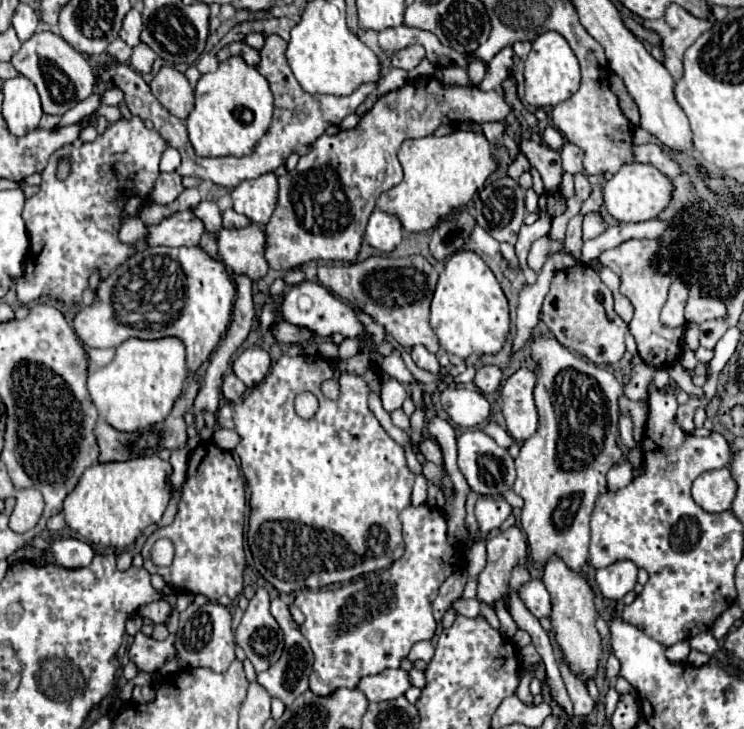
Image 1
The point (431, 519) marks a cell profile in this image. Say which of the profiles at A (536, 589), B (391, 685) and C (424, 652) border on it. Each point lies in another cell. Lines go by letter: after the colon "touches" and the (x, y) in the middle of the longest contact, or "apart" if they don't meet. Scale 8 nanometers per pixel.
A: apart
B: touches (377, 673)
C: touches (416, 642)

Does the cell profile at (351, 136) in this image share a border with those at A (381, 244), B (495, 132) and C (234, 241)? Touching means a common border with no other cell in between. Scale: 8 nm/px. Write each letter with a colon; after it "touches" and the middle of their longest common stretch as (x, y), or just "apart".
A: touches (366, 224)
B: touches (490, 121)
C: touches (266, 248)

